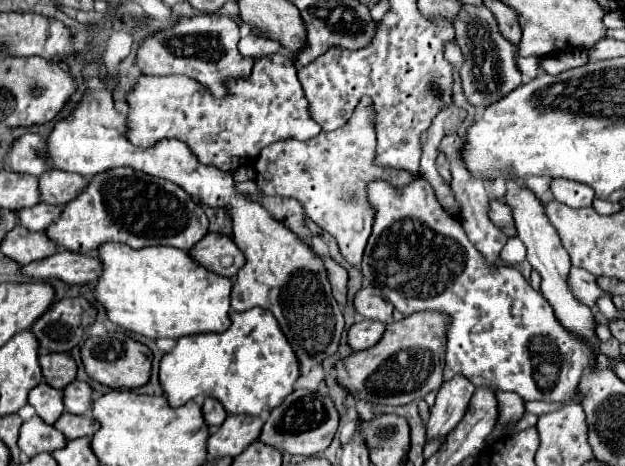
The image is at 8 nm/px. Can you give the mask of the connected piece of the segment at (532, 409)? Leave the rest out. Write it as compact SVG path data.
M529 401L529 403L525 405L525 409L527 409L529 413L535 413L535 415L543 415L543 413L549 413L549 411L557 411L557 409L561 409L561 405L559 405L559 403L543 403L543 401Z

